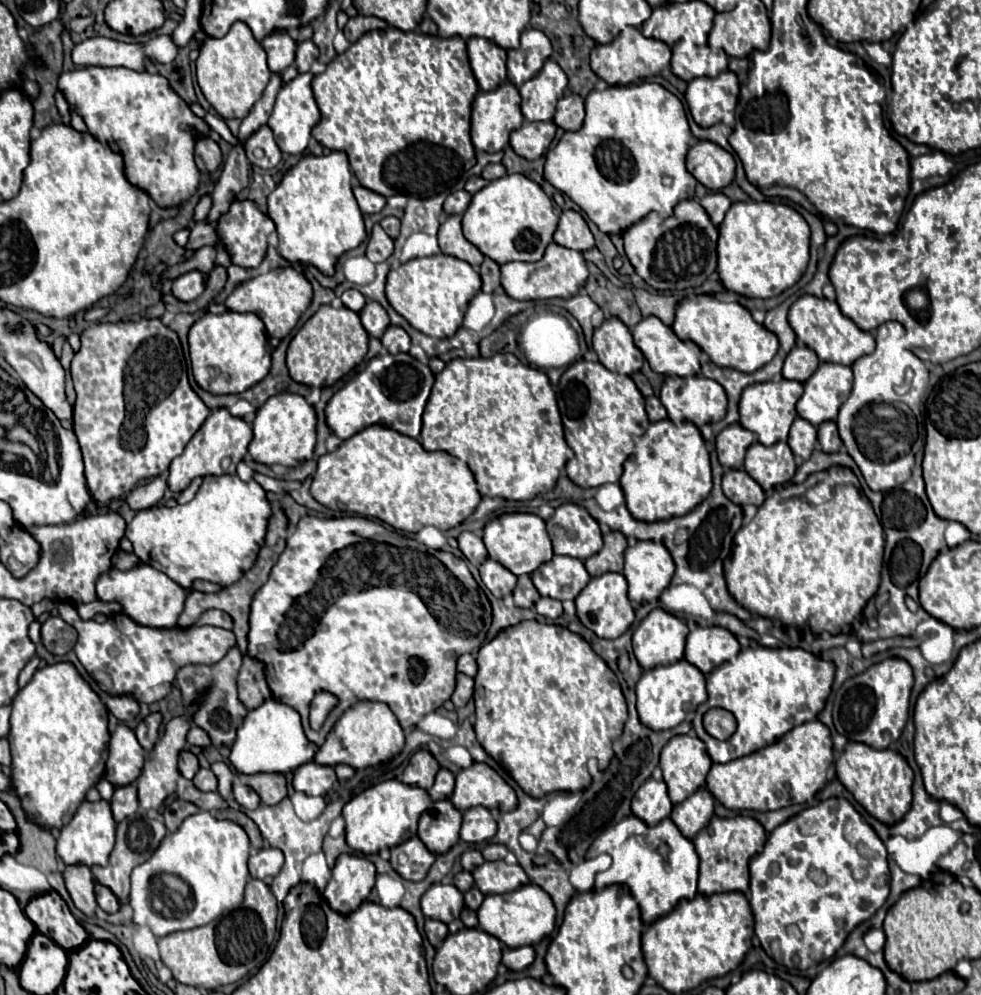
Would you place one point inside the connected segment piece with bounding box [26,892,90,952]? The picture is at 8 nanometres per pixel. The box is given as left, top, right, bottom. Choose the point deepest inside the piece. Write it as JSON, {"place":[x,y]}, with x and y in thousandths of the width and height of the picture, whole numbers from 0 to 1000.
{"place":[51,920]}

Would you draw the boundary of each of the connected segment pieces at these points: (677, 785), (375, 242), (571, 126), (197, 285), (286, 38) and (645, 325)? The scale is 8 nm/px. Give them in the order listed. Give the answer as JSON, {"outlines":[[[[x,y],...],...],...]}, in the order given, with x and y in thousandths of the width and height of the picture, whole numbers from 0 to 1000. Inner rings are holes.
{"outlines":[[[[687,740],[673,758],[673,772],[687,808],[699,804],[720,788],[726,764],[712,740]]],[[[381,225],[375,247],[373,247],[373,257],[379,263],[391,263],[398,255],[402,253],[402,241],[389,231],[387,225]]],[[[577,94],[569,103],[563,121],[575,131],[591,131],[595,123],[595,98],[589,94]]],[[[202,271],[186,275],[181,281],[177,281],[175,295],[183,304],[196,304],[196,302],[200,302],[208,293],[208,283],[210,283],[210,275],[202,273]]],[[[281,28],[267,40],[267,46],[273,54],[273,66],[277,72],[287,72],[300,62],[302,42],[298,40],[298,36],[292,30]]],[[[661,318],[648,326],[644,332],[646,336],[646,346],[654,352],[656,360],[661,362],[663,370],[671,376],[681,376],[681,378],[703,378],[714,374],[714,348],[707,346],[705,342],[693,342],[687,332],[679,326],[675,326],[669,318]]]]}

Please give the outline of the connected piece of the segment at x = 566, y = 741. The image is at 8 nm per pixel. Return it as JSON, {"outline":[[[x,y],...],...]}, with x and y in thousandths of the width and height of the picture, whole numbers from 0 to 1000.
{"outline":[[[534,623],[508,635],[504,643],[493,647],[485,659],[487,677],[483,689],[485,710],[485,742],[489,750],[520,776],[530,792],[542,802],[552,802],[561,796],[589,796],[601,790],[603,782],[597,772],[601,762],[608,762],[616,774],[626,756],[624,746],[632,742],[638,726],[638,706],[626,675],[603,653],[603,649],[579,631],[567,627],[550,627]]]}

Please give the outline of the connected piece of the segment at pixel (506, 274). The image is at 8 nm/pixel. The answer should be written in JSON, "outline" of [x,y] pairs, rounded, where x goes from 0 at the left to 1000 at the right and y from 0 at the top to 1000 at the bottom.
{"outline":[[[567,243],[559,245],[555,259],[548,263],[516,263],[510,267],[512,287],[516,295],[524,302],[548,302],[548,299],[581,299],[595,287],[599,279],[599,269],[593,253],[569,247]]]}

